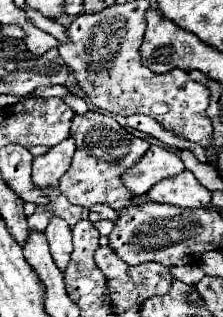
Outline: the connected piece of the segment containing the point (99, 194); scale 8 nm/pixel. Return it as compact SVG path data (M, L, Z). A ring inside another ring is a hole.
M96 111L74 115L70 135L76 141L76 153L70 169L60 179L60 191L68 197L68 201L86 209L98 203L110 205L116 211L128 207L134 199L134 193L124 187L122 175L142 159L142 155L150 149L150 143L128 133L124 127L118 125L114 117Z

